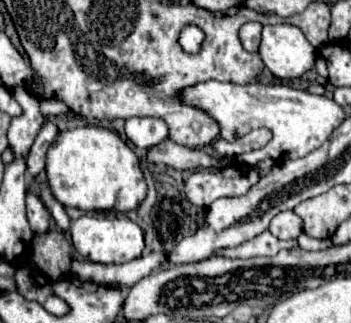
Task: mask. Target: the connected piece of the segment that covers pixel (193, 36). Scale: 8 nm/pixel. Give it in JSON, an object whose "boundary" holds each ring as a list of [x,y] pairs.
{"boundary":[[[186,26],[180,34],[180,44],[186,52],[196,52],[200,50],[202,46],[202,40],[204,40],[204,34],[196,28],[196,26]]]}

